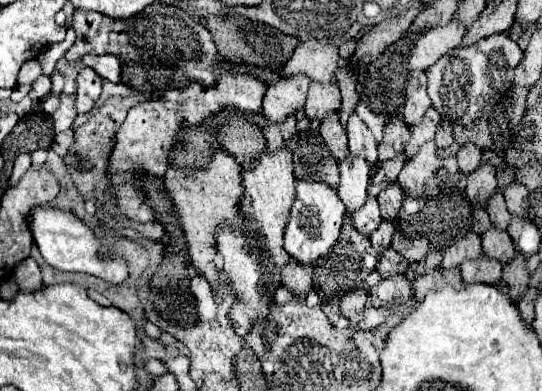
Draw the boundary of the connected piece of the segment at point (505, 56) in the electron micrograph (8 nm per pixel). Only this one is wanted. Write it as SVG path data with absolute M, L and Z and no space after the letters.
M508 32L492 34L478 40L472 46L454 48L446 52L434 66L426 70L428 74L428 96L432 106L440 112L444 120L452 124L470 126L480 118L480 110L486 102L502 96L514 84L514 66L522 60L520 46L508 36Z

